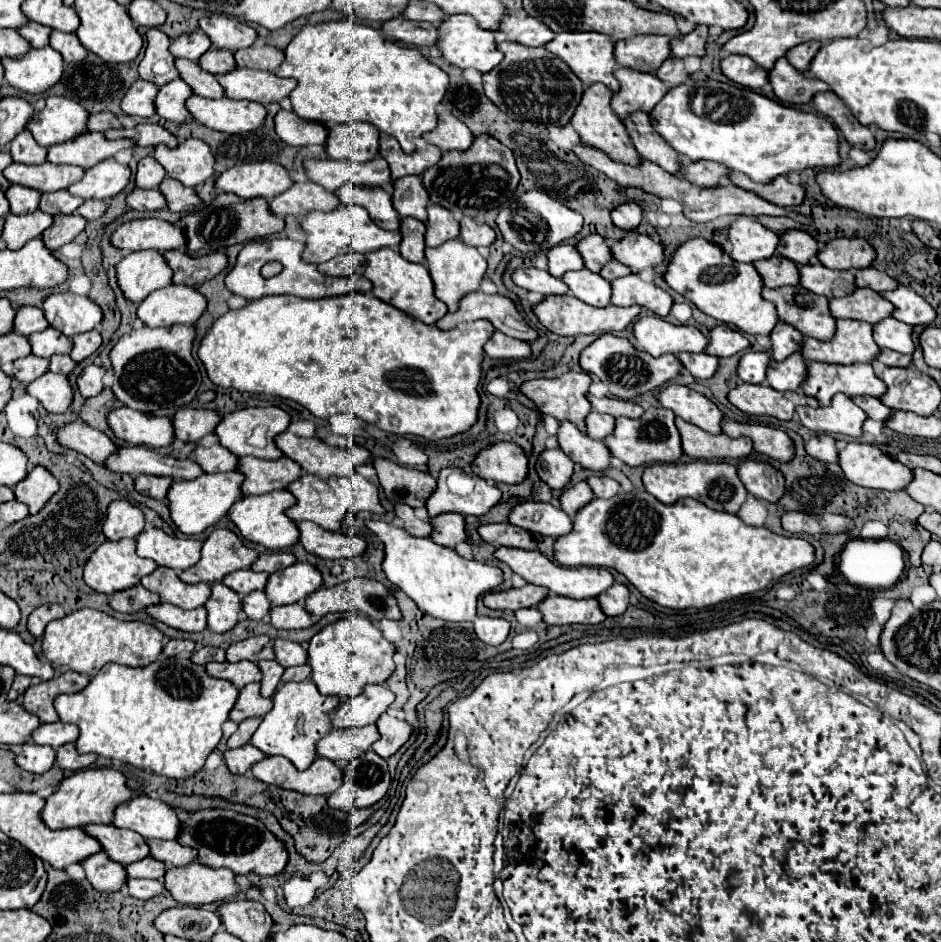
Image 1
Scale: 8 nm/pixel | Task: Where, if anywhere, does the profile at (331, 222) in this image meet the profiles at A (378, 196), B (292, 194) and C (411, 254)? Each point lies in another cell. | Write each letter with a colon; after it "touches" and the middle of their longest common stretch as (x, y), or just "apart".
A: touches (373, 218)
B: touches (322, 210)
C: touches (401, 238)

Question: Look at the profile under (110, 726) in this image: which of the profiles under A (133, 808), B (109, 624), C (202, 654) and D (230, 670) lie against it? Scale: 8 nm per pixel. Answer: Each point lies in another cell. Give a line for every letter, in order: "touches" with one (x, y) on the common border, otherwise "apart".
A: apart
B: touches (125, 665)
C: touches (195, 662)
D: touches (221, 678)

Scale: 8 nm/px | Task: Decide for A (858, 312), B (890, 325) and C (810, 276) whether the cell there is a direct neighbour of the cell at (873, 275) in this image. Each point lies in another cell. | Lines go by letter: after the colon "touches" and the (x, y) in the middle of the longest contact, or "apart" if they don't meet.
A: touches (870, 288)
B: apart
C: touches (854, 280)

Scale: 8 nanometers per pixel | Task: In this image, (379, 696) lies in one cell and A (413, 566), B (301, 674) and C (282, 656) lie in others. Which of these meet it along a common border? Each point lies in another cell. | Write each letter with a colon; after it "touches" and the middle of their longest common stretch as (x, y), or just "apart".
A: apart
B: apart
C: apart

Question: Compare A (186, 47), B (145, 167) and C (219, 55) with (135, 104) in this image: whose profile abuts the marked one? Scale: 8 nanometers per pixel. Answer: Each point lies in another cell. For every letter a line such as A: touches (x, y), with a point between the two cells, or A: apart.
A: apart
B: apart
C: apart

